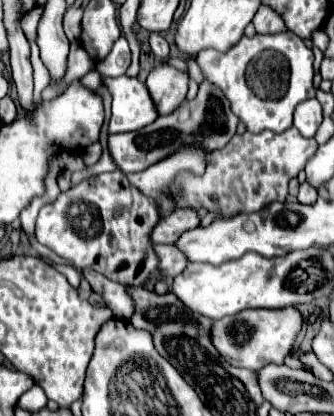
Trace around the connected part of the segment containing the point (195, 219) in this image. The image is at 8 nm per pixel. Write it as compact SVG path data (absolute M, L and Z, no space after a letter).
M175 210L165 216L151 232L151 240L155 244L175 244L179 234L199 226L199 216L195 210Z

